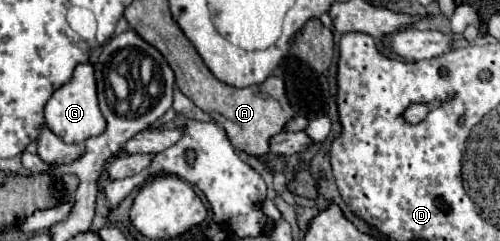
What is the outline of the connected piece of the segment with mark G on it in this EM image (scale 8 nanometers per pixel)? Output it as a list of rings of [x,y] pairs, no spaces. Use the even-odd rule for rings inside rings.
[[[79,63],[79,67],[75,67],[73,71],[73,77],[63,83],[63,87],[53,91],[51,99],[45,105],[45,123],[65,143],[83,143],[89,137],[97,137],[105,131],[105,119],[97,105],[95,71],[91,63]]]

